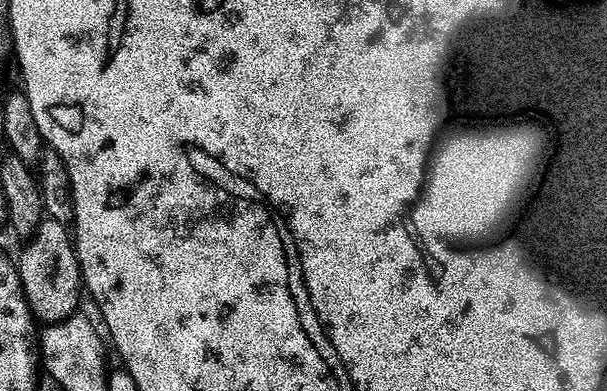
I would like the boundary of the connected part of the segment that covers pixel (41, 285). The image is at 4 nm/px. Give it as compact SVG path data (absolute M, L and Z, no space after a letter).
M44 218L35 234L23 246L24 253L18 256L18 267L24 297L33 317L39 323L41 320L41 325L47 326L77 315L80 292L82 296L82 277L69 225L62 220Z

